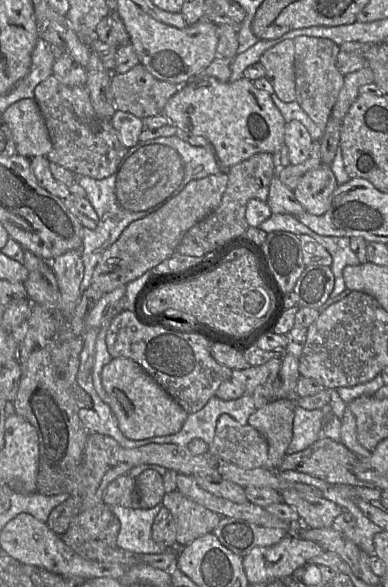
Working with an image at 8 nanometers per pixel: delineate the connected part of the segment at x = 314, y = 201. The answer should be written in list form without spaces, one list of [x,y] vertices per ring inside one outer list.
[[[321,164],[318,168],[306,172],[293,192],[306,212],[319,216],[330,208],[332,194],[337,186],[330,165]]]

